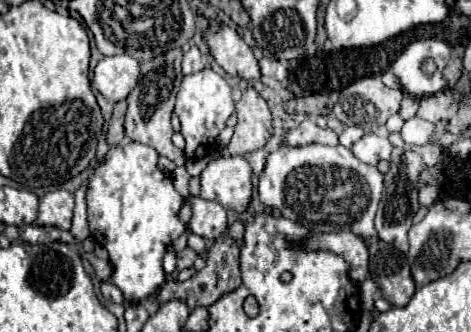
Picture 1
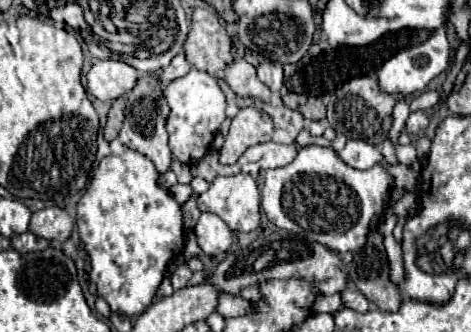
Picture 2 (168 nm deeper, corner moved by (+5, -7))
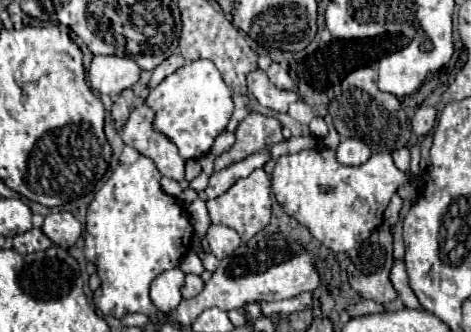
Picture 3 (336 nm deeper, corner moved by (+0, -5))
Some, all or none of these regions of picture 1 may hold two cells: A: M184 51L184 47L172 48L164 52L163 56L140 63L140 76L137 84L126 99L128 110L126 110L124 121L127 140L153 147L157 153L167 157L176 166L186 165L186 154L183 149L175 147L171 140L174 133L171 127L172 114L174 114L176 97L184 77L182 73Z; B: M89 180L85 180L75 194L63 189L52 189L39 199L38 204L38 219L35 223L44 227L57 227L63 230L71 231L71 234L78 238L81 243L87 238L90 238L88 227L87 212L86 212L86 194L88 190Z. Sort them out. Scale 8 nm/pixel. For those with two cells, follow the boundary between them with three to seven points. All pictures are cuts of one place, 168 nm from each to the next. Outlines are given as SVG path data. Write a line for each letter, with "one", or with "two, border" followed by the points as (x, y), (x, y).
A: one
B: two, border (74, 194), (73, 212), (70, 230)

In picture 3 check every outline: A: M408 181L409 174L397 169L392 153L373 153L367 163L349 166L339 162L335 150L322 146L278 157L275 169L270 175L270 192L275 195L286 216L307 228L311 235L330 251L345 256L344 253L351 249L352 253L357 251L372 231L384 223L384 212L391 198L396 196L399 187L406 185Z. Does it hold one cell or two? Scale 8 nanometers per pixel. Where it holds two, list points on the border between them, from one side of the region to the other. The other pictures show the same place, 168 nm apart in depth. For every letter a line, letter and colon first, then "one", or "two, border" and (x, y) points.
A: one

